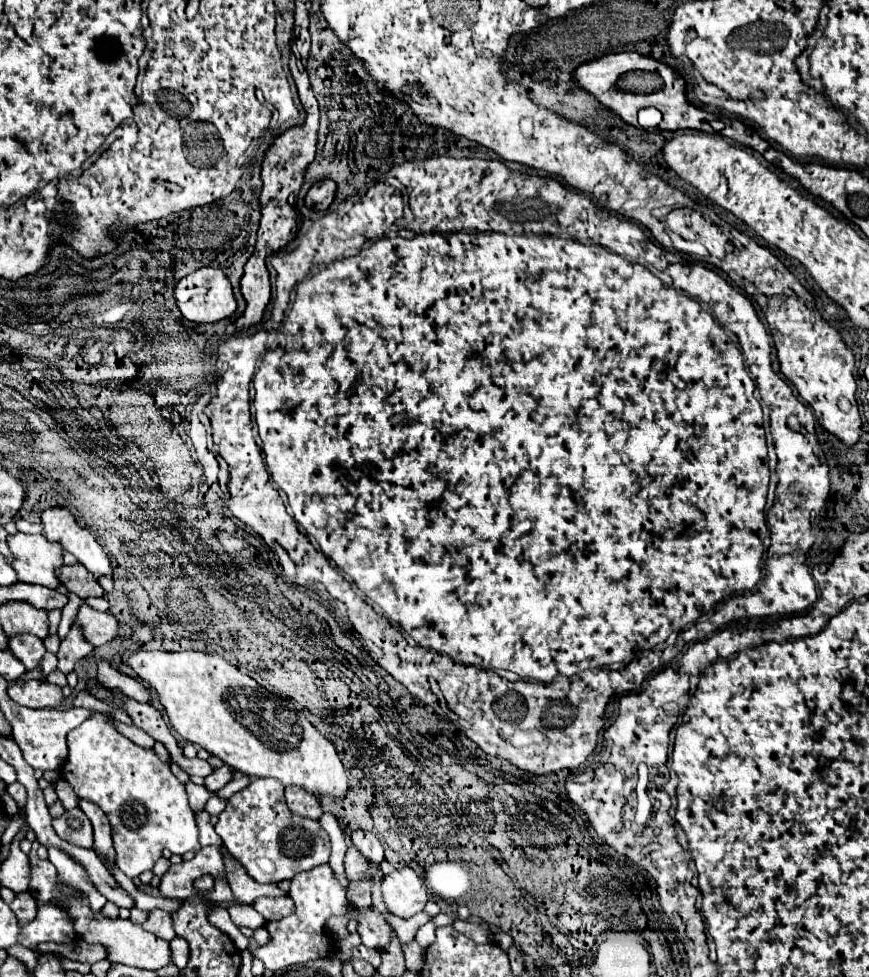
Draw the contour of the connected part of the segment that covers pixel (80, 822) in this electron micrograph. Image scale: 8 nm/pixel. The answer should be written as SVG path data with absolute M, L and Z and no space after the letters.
M79 807L65 811L59 819L55 819L53 829L67 843L79 845L79 847L85 847L85 849L93 849L91 821L87 821L87 815Z

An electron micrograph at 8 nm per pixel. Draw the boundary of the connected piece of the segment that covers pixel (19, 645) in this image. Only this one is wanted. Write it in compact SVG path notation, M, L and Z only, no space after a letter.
M19 635L19 637L11 637L11 653L25 665L27 671L39 669L39 663L45 655L45 645L39 637L35 635Z

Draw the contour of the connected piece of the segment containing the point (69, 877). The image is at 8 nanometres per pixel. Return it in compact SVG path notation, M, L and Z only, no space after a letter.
M49 849L49 861L53 861L53 865L57 867L59 881L63 881L65 885L79 891L87 899L91 911L99 911L105 905L105 897L101 893L97 893L95 885L89 881L87 873L85 873L85 869L79 863L75 863L71 857L67 857L67 853L61 853L59 849Z

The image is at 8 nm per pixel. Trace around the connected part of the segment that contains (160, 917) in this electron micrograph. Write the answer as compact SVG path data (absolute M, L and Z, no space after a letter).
M151 909L149 917L143 923L143 929L151 931L153 935L157 935L159 939L165 939L165 941L171 941L175 937L171 915L163 909Z

